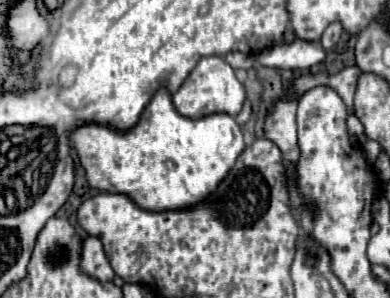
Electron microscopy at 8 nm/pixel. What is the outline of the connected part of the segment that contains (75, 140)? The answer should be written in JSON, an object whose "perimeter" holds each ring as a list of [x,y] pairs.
{"perimeter":[[[160,88],[152,96],[138,122],[130,130],[118,130],[110,124],[86,122],[74,128],[68,138],[76,150],[80,166],[86,172],[86,182],[92,188],[126,194],[144,210],[176,210],[178,206],[192,206],[194,202],[200,202],[230,172],[230,166],[234,166],[234,160],[244,150],[242,130],[230,114],[186,118],[174,108],[172,96],[166,88]]]}

